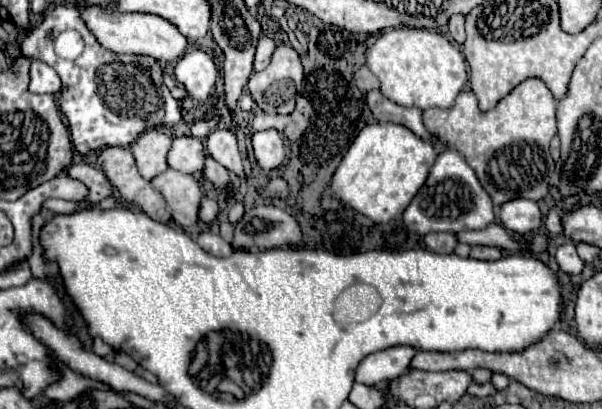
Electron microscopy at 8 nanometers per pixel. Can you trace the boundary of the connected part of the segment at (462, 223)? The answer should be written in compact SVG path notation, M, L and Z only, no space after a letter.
M445 150L429 170L429 176L417 196L411 200L403 212L403 222L409 230L417 234L429 232L463 232L463 230L483 230L495 220L495 210L489 194L479 184L473 168L455 150Z

